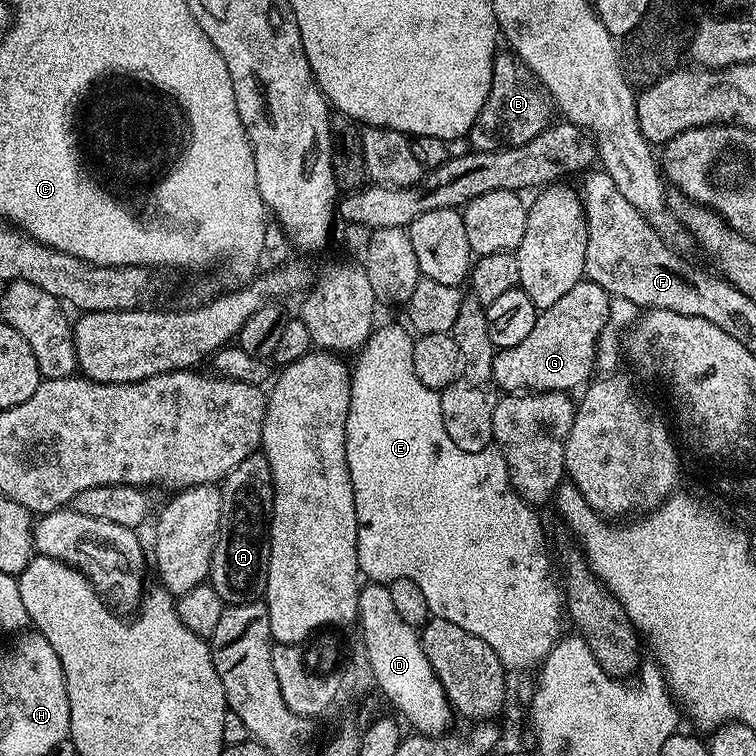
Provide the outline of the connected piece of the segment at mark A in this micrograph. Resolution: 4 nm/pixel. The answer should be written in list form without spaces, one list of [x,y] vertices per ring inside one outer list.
[[[257,450],[249,454],[230,474],[225,476],[219,485],[222,506],[220,507],[220,533],[216,536],[216,545],[212,555],[212,565],[208,571],[208,580],[212,588],[218,590],[218,598],[224,600],[225,605],[249,604],[251,600],[263,597],[264,588],[268,584],[268,555],[270,542],[268,541],[268,520],[274,490],[272,489],[272,475],[270,462],[263,451]]]

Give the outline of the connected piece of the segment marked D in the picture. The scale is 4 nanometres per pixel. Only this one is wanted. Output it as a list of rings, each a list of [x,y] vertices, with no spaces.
[[[368,582],[361,587],[358,598],[359,628],[359,639],[370,660],[378,691],[416,727],[413,729],[419,735],[439,736],[449,731],[451,724],[448,723],[454,717],[454,709],[448,703],[448,695],[442,682],[438,682],[435,670],[430,662],[426,662],[426,654],[422,654],[419,631],[402,622],[398,610],[394,610],[388,585]]]

